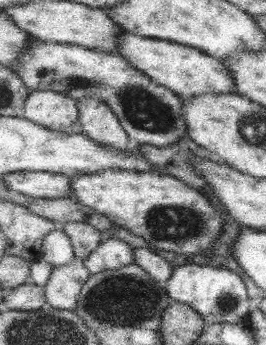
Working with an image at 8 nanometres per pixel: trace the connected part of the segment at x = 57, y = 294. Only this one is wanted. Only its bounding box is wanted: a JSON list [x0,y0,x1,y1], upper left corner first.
[45,258,92,310]

